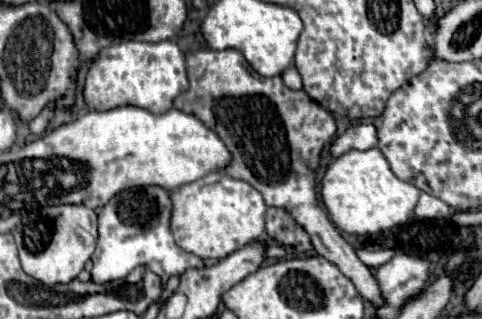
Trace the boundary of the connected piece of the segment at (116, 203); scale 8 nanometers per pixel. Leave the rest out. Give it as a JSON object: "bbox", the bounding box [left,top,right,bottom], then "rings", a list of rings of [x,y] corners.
{"bbox":[92,186,204,282],"rings":[[[142,186],[122,190],[112,198],[98,214],[98,244],[92,256],[92,280],[94,282],[110,282],[114,278],[126,276],[132,268],[144,264],[156,272],[162,282],[170,276],[180,276],[188,268],[200,268],[204,262],[184,252],[176,246],[174,236],[170,234],[170,214],[172,214],[172,200],[170,192],[162,186]]]}

